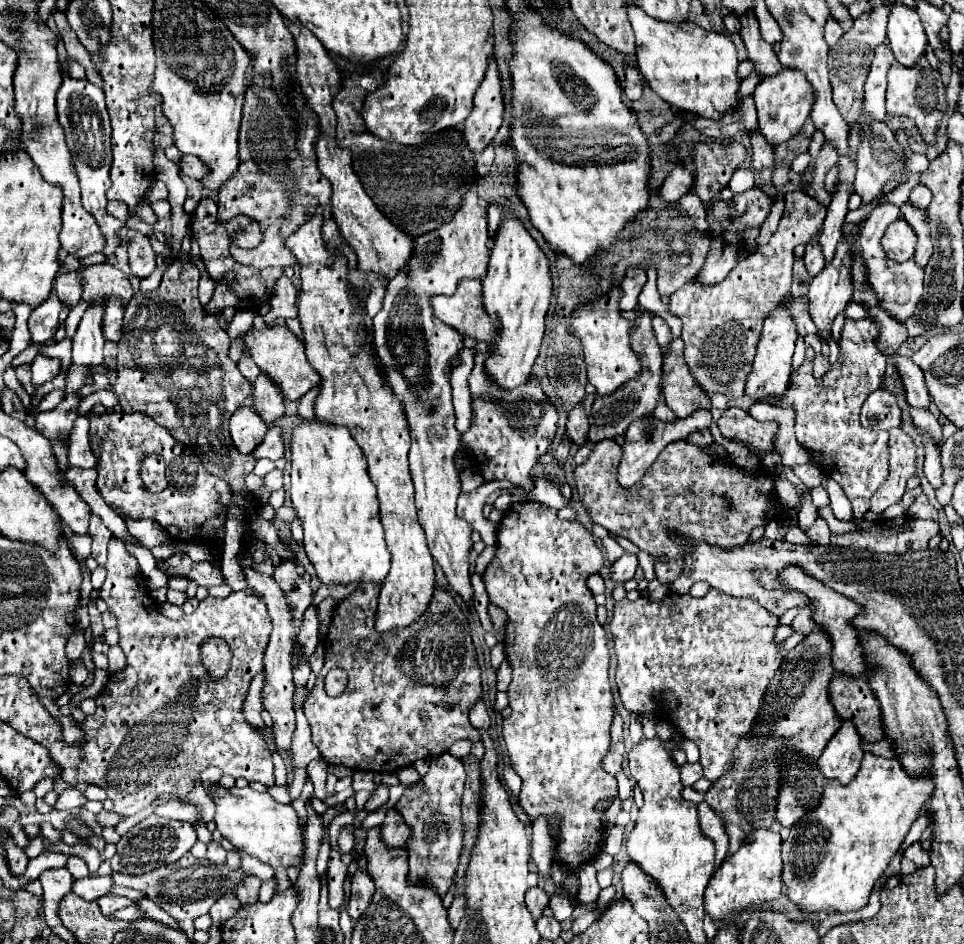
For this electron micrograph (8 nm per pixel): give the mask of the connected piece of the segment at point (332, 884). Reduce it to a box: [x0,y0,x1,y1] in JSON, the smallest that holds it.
[328,848,346,908]

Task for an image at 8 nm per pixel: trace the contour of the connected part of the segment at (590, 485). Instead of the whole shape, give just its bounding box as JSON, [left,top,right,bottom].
[576,440,774,582]

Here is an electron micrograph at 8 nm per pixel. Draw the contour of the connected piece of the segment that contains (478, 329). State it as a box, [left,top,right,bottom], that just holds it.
[432,280,492,342]

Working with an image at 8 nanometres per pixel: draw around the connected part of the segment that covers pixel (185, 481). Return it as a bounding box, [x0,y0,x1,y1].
[86,412,258,544]

